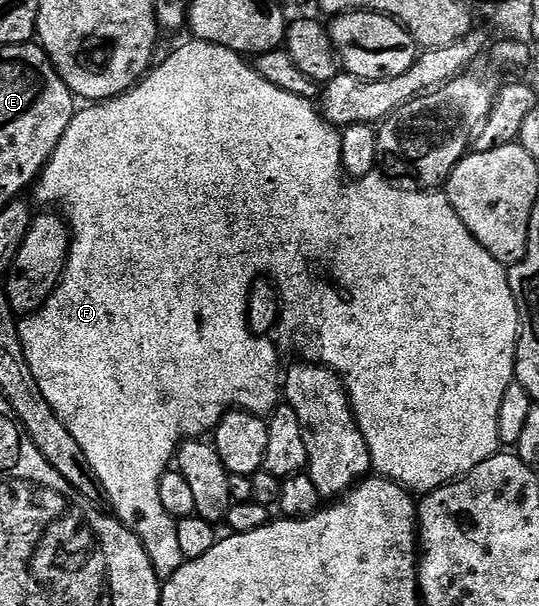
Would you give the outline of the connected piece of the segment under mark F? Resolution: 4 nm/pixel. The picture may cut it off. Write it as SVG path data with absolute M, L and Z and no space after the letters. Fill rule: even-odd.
M189 39L189 44L184 44L181 48L176 48L164 61L157 63L149 71L148 75L136 85L130 92L124 92L116 96L113 100L103 102L92 102L87 106L81 107L73 116L70 126L66 126L66 134L58 142L54 154L48 159L43 172L40 173L35 185L34 193L44 204L53 204L53 209L58 210L59 215L63 216L70 233L70 247L68 249L68 261L64 267L64 273L60 276L60 284L56 287L44 305L38 311L25 315L19 321L18 329L20 332L21 346L24 351L26 362L29 363L30 374L34 374L34 382L38 382L38 390L42 390L42 398L50 402L54 414L70 430L74 442L82 446L82 454L86 454L88 464L94 470L98 482L104 487L104 495L107 503L112 503L111 511L121 524L125 524L140 542L150 562L154 566L156 575L161 578L173 576L180 567L185 564L182 550L178 547L178 530L176 529L176 520L170 514L166 514L166 509L162 507L162 501L158 499L158 482L162 474L169 471L173 463L177 448L185 440L199 439L206 436L206 432L215 431L220 424L221 418L229 410L240 409L244 412L254 413L256 415L271 415L273 409L280 402L280 379L282 376L282 366L278 364L278 352L272 344L269 337L260 337L254 335L246 322L246 302L248 301L248 292L252 288L253 282L257 278L270 277L281 303L280 318L278 321L281 329L285 328L292 336L301 336L304 340L313 340L316 343L315 359L321 365L331 369L344 381L344 389L348 391L348 400L352 403L352 413L356 416L358 426L366 438L366 446L370 450L372 459L372 468L377 477L385 480L393 480L394 483L402 488L408 489L409 493L427 494L440 488L443 484L450 484L454 480L467 476L474 466L486 462L486 458L496 455L501 447L498 438L498 406L502 406L502 394L514 383L516 374L516 340L520 336L520 311L516 305L514 294L508 285L505 265L496 261L491 254L482 247L479 242L466 230L466 226L458 218L458 214L450 206L447 195L440 190L405 190L403 187L394 186L393 181L385 178L379 171L372 172L369 176L363 176L357 180L346 178L344 167L341 164L341 146L340 132L328 124L324 117L320 115L317 105L311 99L304 99L285 92L263 80L258 76L256 69L250 66L249 61L243 55L226 46L211 44L205 40Z

